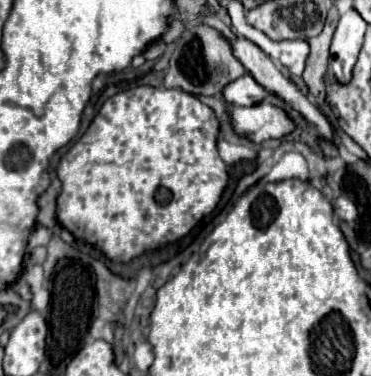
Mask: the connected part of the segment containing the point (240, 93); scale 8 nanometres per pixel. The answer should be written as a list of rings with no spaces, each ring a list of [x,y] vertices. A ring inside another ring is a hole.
[[[243,75],[235,79],[231,85],[227,85],[227,89],[223,89],[223,99],[231,105],[249,107],[249,105],[257,105],[265,97],[267,97],[267,91],[261,85],[257,85],[251,75]]]

